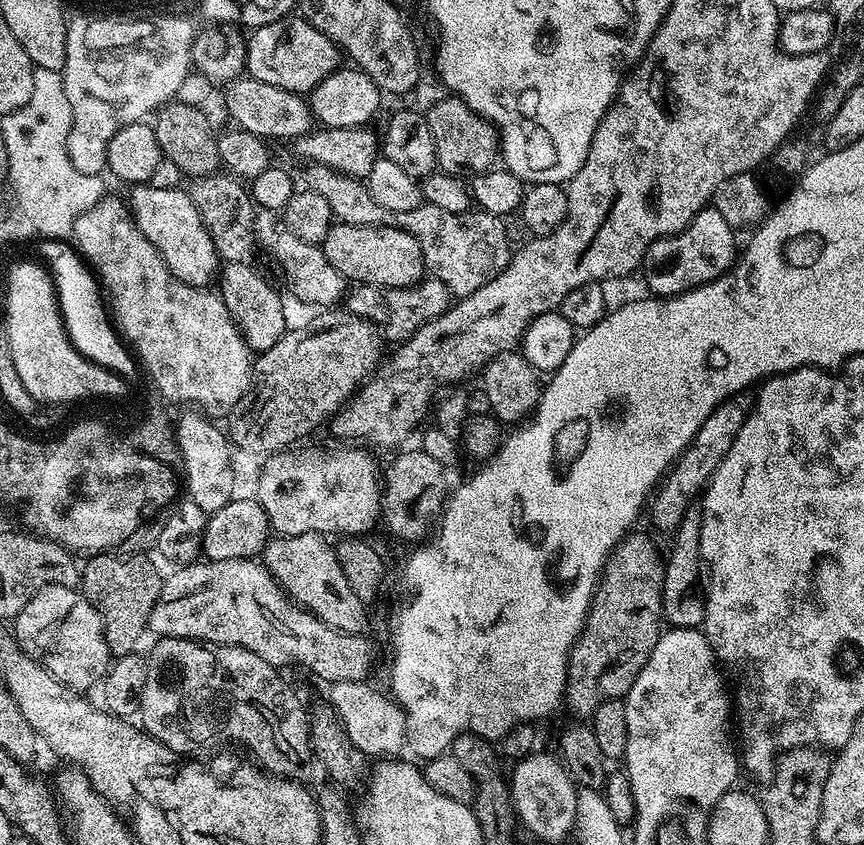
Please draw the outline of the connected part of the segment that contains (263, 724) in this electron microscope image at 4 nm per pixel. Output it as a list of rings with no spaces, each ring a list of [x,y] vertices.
[[[165,636],[155,641],[157,644],[148,652],[148,658],[143,661],[146,680],[142,686],[140,695],[140,711],[138,713],[139,723],[142,725],[148,735],[155,738],[158,742],[165,744],[170,750],[181,754],[188,754],[191,748],[196,748],[199,744],[208,744],[215,736],[225,736],[228,740],[241,740],[254,755],[258,761],[259,767],[265,772],[271,772],[273,776],[282,776],[285,778],[296,778],[301,774],[304,763],[310,760],[310,745],[308,742],[308,718],[309,713],[306,711],[306,704],[296,697],[296,692],[283,680],[281,673],[274,665],[268,664],[258,654],[254,654],[245,648],[236,648],[233,644],[210,644],[202,640],[187,640],[177,636]]]

